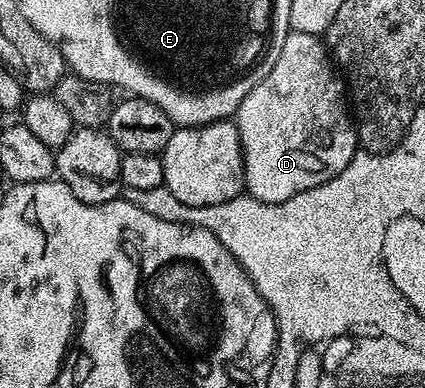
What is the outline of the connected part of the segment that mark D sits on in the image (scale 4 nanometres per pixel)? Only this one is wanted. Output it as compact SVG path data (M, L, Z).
M290 31L288 38L283 42L283 50L279 50L279 58L275 62L275 66L271 66L271 74L267 74L267 78L260 80L245 95L243 102L238 106L235 113L235 123L239 130L243 166L245 167L244 191L248 195L255 197L259 202L267 202L268 204L287 202L287 198L295 198L295 194L303 194L303 190L320 189L323 182L338 176L343 170L343 166L347 166L347 162L351 162L351 158L359 151L357 129L353 123L350 105L347 103L347 88L321 36Z

